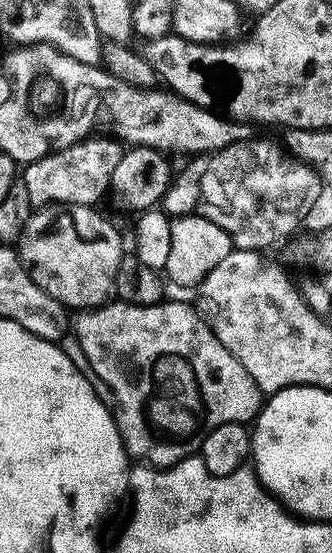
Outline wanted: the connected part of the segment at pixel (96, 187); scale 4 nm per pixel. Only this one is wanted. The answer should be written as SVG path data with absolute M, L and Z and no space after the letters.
M88 136L64 150L54 150L41 160L26 163L21 181L29 190L29 200L35 208L50 207L50 202L65 206L95 206L108 197L113 185L113 172L125 149L124 143L114 136Z

